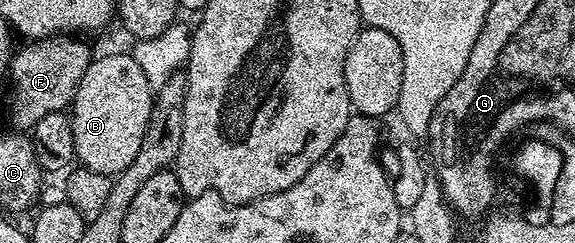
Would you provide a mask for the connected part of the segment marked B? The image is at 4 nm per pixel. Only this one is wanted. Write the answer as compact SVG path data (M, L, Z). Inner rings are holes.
M130 52L96 56L85 75L81 75L75 99L69 106L78 164L84 169L108 175L125 171L125 167L137 159L154 102L153 88Z

